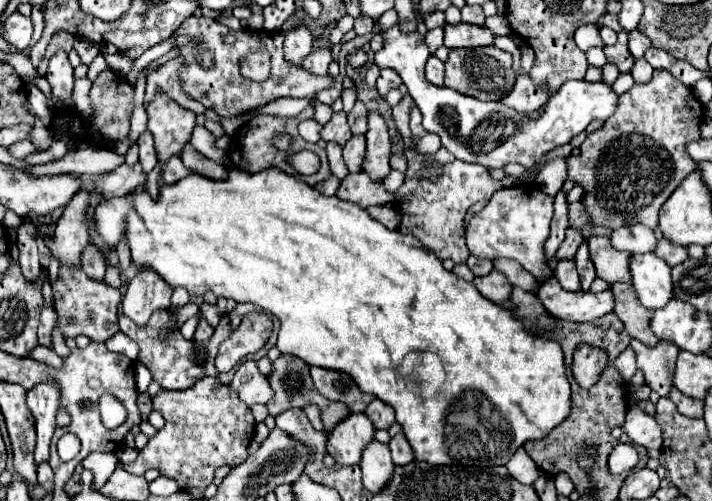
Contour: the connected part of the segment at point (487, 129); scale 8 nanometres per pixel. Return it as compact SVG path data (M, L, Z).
M398 25L384 33L384 49L374 55L378 67L390 67L408 87L414 103L422 111L422 125L426 131L440 135L442 145L460 161L478 163L486 169L500 169L508 163L518 163L524 169L532 169L548 151L570 143L572 137L580 135L590 121L606 121L618 105L618 97L612 87L598 81L566 81L558 91L550 95L546 105L538 109L538 117L530 119L528 113L512 111L502 103L488 103L460 95L448 87L436 87L428 83L424 75L424 63L428 59L428 47L420 33L404 35Z

